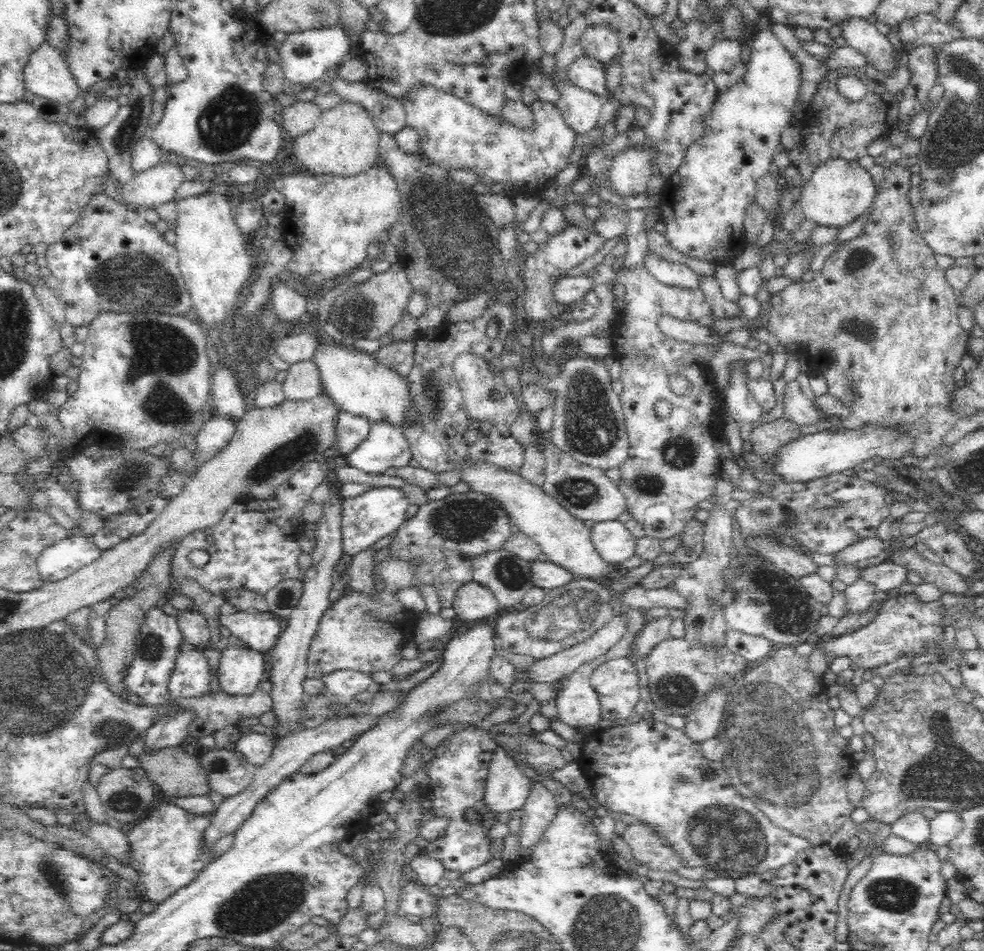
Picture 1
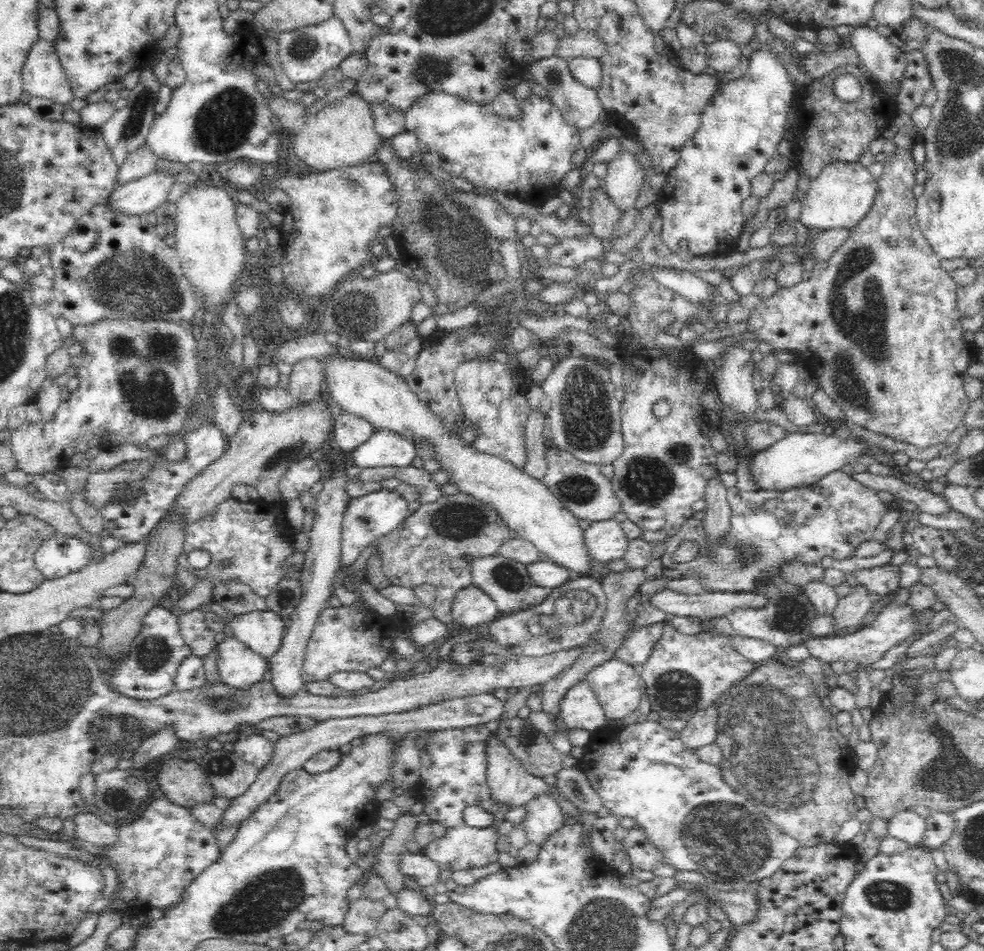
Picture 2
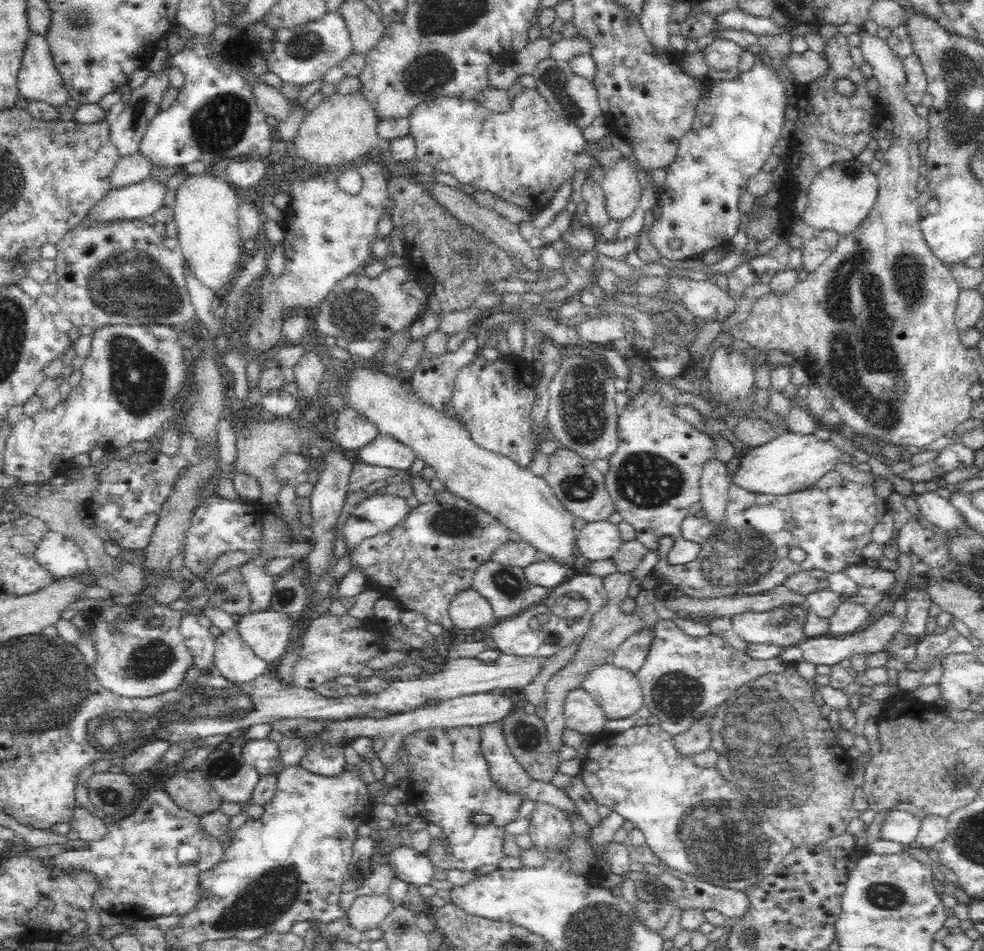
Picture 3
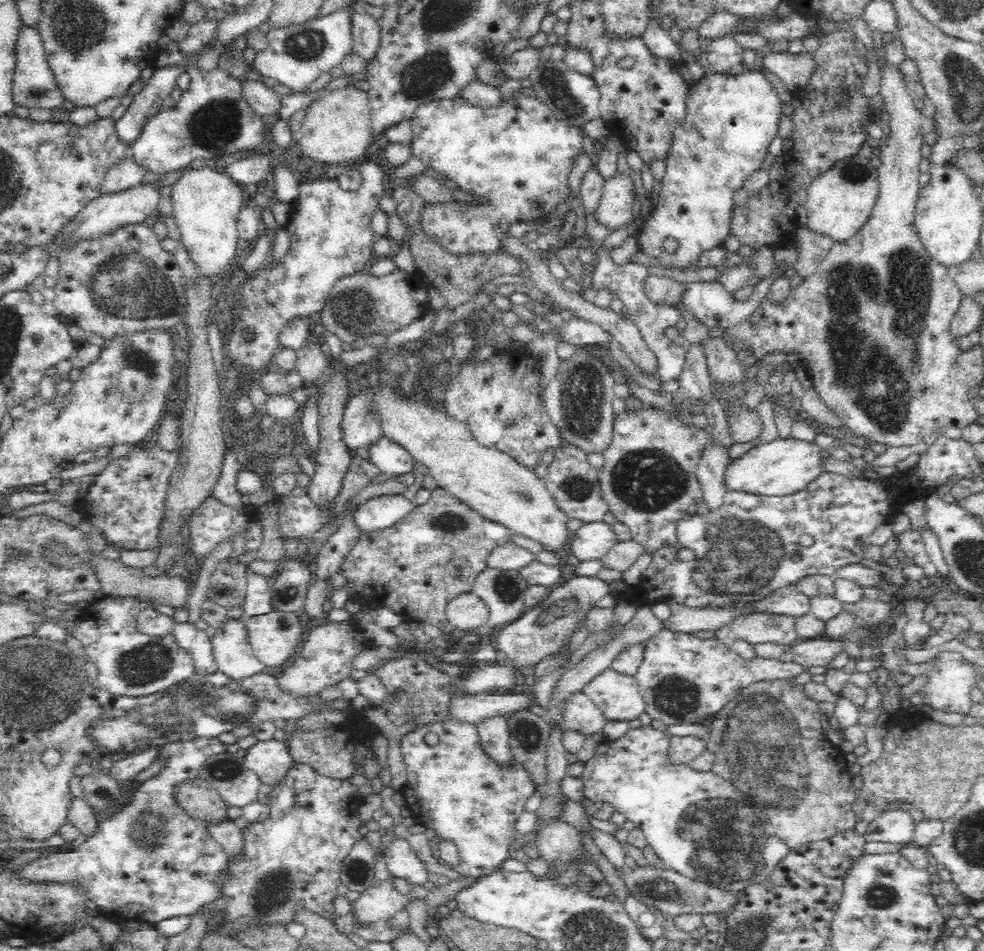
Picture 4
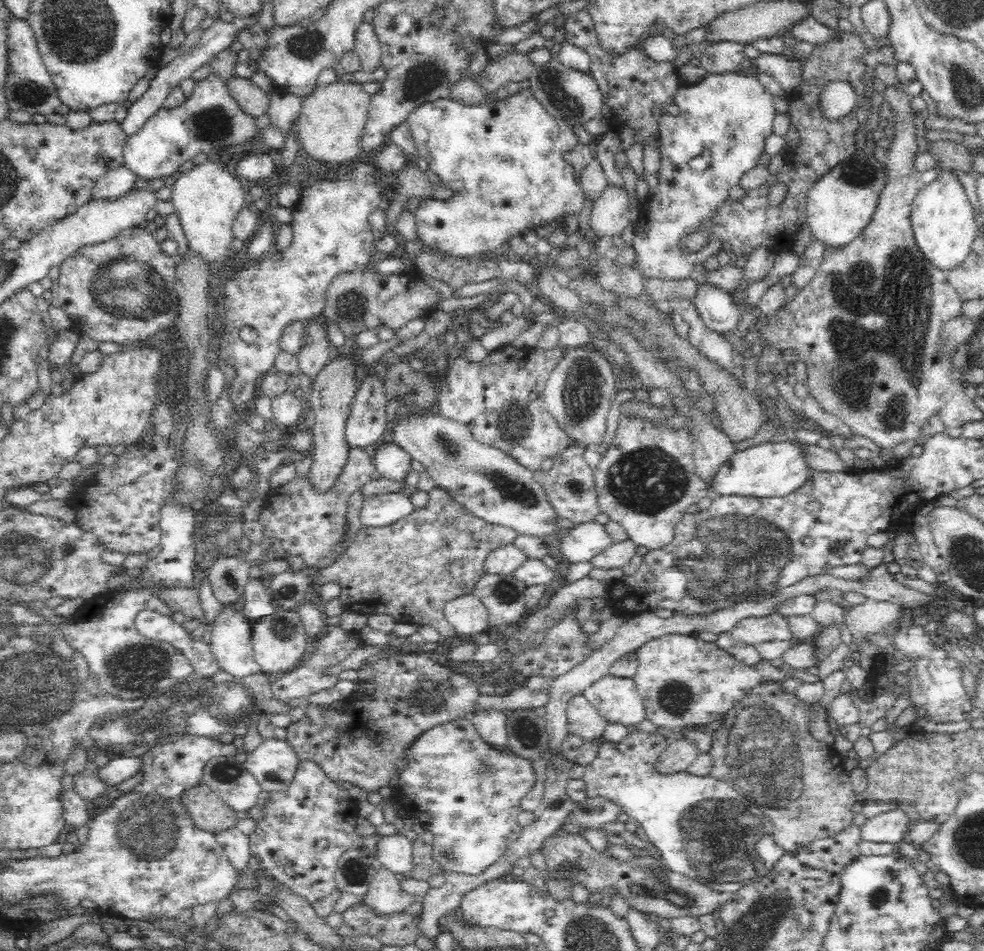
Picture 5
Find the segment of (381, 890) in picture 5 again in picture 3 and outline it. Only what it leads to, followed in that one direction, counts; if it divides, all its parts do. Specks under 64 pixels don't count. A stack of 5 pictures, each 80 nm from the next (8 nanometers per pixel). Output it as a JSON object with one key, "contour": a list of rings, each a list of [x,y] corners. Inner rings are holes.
{"contour":[[[388,892],[368,894],[368,896],[358,896],[346,914],[354,929],[366,930],[376,928],[392,910],[400,906],[400,902],[390,900]]]}

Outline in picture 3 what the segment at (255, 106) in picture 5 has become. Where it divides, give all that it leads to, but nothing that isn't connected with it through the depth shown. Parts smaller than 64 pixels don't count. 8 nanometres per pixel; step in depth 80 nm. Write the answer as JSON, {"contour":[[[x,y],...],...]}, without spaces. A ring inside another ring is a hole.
{"contour":[[[267,83],[251,85],[251,93],[256,106],[268,117],[284,120],[291,112],[289,99],[277,88]]]}

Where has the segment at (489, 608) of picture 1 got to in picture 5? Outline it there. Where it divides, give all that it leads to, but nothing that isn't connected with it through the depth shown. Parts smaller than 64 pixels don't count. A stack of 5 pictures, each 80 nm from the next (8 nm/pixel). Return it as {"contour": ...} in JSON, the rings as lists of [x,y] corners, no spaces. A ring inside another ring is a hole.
{"contour":[[[466,594],[445,604],[443,613],[458,636],[472,636],[490,630],[489,612],[474,594]]]}

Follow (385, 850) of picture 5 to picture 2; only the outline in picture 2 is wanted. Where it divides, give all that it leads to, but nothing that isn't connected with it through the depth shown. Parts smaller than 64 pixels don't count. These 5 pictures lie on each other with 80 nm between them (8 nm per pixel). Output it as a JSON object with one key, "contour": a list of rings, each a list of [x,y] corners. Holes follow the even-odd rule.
{"contour":[[[406,849],[397,856],[397,865],[403,876],[412,878],[420,888],[435,886],[439,882],[440,868],[423,852],[409,852]]]}

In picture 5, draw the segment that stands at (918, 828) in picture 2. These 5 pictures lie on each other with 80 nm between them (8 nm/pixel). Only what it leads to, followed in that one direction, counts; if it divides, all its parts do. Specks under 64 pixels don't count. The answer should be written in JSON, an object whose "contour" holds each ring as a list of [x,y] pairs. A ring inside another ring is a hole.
{"contour":[[[904,807],[868,818],[861,828],[861,838],[870,842],[895,842],[905,840],[909,818]]]}

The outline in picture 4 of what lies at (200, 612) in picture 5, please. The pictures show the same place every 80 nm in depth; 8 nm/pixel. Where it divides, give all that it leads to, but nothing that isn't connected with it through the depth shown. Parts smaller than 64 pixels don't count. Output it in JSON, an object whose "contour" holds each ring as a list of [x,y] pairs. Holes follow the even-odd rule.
{"contour":[[[102,554],[97,555],[90,563],[92,563],[92,567],[96,569],[96,573],[98,573],[98,577],[100,577],[100,588],[106,596],[142,596],[174,609],[188,608],[188,596],[190,596],[190,592],[192,592],[188,586],[188,580],[168,578],[167,576],[146,576],[142,573],[140,568],[130,567],[120,560],[106,561],[106,559],[102,557]]]}

